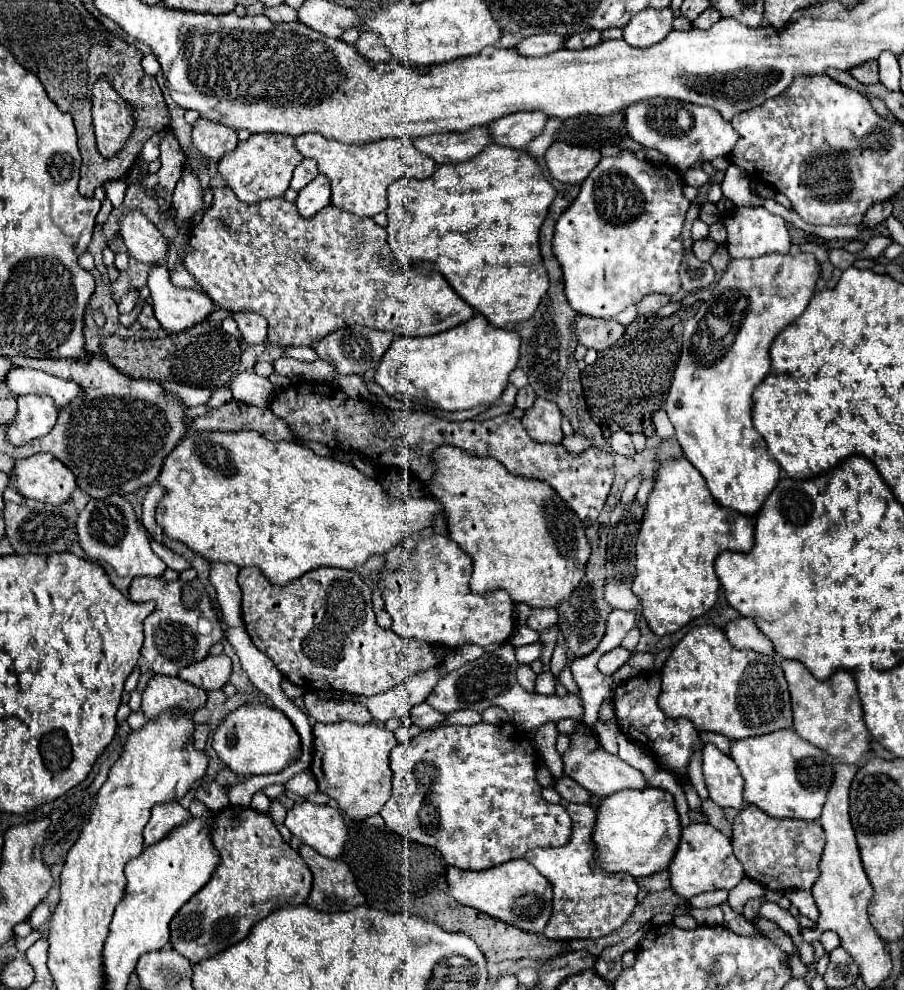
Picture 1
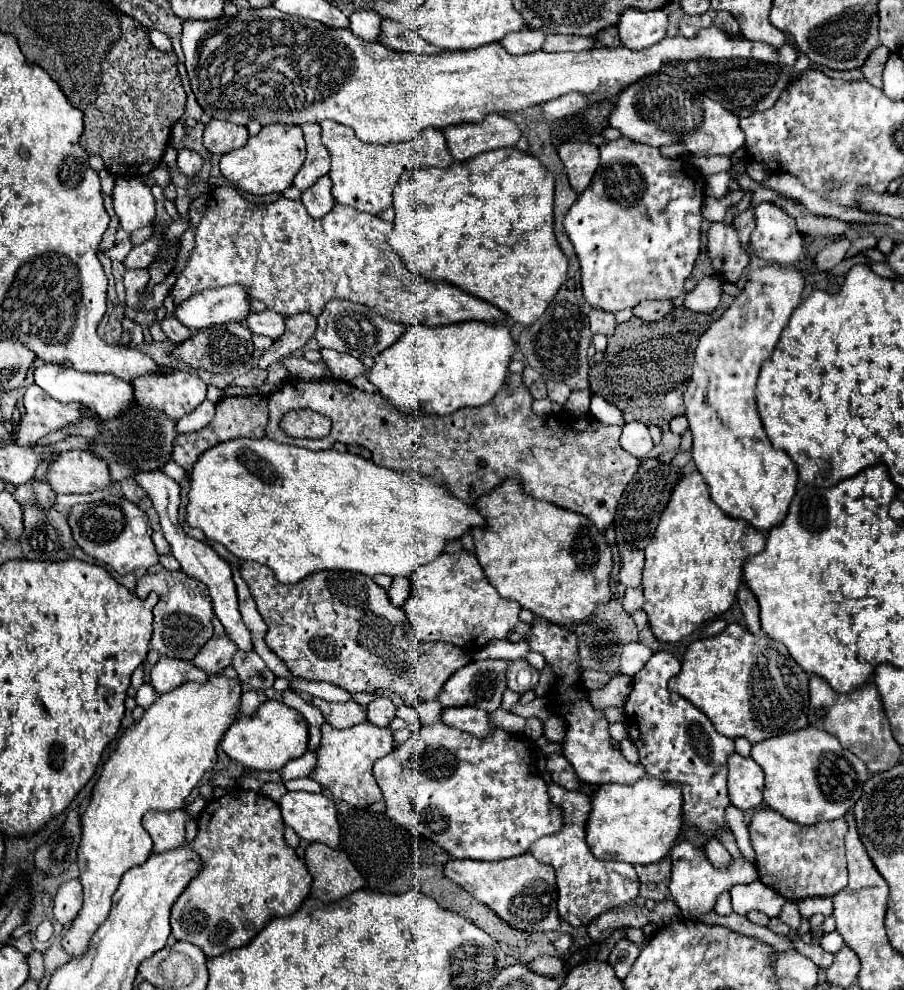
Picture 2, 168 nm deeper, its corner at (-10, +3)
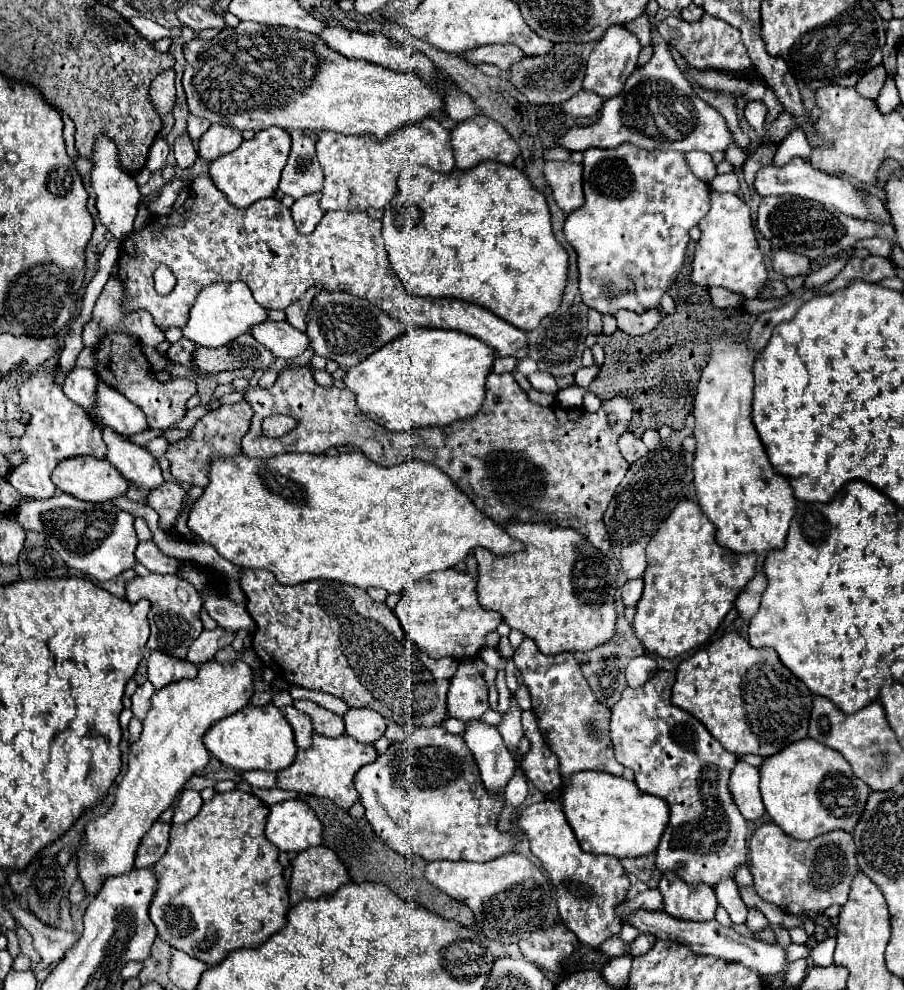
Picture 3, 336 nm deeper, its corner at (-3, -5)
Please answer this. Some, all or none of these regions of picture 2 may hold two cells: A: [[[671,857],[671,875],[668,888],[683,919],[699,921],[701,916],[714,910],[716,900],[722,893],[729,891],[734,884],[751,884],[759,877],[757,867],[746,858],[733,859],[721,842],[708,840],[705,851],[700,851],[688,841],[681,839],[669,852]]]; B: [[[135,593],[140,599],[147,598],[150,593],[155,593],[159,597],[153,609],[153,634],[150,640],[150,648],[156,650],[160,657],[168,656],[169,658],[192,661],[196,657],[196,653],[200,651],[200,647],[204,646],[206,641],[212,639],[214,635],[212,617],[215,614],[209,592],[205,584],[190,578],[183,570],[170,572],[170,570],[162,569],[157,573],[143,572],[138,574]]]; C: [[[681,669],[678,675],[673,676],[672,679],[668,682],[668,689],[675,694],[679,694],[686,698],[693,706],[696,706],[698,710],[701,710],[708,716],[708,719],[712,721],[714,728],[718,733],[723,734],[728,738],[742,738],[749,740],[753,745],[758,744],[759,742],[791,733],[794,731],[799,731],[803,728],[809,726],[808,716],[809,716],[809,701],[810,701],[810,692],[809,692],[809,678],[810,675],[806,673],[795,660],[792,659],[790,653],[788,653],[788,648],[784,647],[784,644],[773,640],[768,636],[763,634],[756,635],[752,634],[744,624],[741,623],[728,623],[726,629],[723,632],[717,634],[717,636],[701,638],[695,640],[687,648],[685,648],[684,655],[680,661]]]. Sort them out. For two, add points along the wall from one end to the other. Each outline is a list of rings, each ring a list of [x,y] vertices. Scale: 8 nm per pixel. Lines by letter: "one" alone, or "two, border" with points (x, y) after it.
A: two, border (705, 851), (705, 857), (713, 867), (726, 867), (733, 859)
B: one
C: one

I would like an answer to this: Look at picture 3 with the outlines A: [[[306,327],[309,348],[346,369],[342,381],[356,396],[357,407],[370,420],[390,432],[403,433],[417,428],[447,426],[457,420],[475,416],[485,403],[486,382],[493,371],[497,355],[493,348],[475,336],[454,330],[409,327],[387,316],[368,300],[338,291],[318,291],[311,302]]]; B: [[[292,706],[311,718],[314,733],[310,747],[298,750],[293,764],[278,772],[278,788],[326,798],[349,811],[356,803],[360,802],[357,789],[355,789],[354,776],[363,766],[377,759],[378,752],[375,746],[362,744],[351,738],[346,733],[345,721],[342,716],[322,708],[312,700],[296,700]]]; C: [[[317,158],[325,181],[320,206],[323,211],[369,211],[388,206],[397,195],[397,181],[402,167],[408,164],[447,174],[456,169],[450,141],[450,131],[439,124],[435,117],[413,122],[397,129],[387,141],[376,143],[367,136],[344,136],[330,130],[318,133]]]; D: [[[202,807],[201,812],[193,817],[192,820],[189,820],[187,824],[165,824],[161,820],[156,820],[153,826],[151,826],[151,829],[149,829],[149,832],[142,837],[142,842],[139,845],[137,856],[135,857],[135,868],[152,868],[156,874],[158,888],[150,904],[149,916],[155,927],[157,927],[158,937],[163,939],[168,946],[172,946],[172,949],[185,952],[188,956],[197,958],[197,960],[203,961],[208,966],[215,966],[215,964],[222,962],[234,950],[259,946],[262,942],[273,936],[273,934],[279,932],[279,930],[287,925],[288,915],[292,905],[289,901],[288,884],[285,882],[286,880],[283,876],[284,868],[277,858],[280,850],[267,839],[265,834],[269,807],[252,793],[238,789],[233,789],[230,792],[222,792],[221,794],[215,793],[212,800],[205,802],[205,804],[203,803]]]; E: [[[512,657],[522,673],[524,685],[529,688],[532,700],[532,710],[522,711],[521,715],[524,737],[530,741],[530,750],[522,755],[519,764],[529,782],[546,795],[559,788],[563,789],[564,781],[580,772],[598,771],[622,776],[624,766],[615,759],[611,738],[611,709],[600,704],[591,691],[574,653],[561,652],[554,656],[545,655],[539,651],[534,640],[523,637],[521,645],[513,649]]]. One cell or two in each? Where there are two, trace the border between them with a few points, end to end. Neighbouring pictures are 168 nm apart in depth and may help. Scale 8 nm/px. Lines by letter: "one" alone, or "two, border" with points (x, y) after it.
A: two, border (409, 327), (390, 342), (346, 369)
B: two, border (314, 733), (320, 733), (328, 737), (336, 737), (345, 733)
C: one
D: two, border (172, 824), (169, 830), (169, 842), (166, 850), (152, 867)
E: two, border (532, 710), (544, 742), (558, 759), (558, 769), (560, 776), (564, 780)

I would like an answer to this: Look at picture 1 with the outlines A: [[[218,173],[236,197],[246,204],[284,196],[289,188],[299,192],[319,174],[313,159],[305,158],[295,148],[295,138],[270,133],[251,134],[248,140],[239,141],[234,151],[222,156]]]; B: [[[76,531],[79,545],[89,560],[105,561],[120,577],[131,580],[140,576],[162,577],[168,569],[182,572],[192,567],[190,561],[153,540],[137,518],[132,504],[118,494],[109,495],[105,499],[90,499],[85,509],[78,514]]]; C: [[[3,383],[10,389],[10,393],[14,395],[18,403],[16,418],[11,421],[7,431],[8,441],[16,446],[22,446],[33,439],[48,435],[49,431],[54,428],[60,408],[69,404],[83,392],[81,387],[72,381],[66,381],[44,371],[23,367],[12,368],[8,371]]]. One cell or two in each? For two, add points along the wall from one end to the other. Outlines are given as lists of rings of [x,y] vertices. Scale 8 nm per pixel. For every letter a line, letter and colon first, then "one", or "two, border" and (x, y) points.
A: two, border (304, 157), (292, 171), (289, 182), (290, 187)
B: two, border (152, 539), (150, 541), (151, 550), (169, 568)
C: two, border (16, 398), (21, 394), (28, 393), (48, 395), (59, 409)

